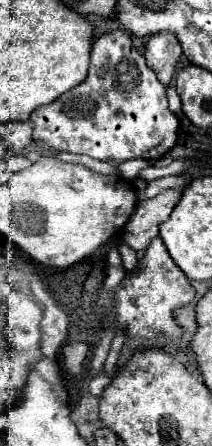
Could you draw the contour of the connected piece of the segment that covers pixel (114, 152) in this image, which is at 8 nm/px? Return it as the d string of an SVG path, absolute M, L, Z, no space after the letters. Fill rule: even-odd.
M122 28L102 34L92 44L86 80L52 104L34 110L30 122L34 124L32 138L40 152L88 154L104 162L132 158L154 162L166 156L178 140L178 118L168 110L166 88Z

